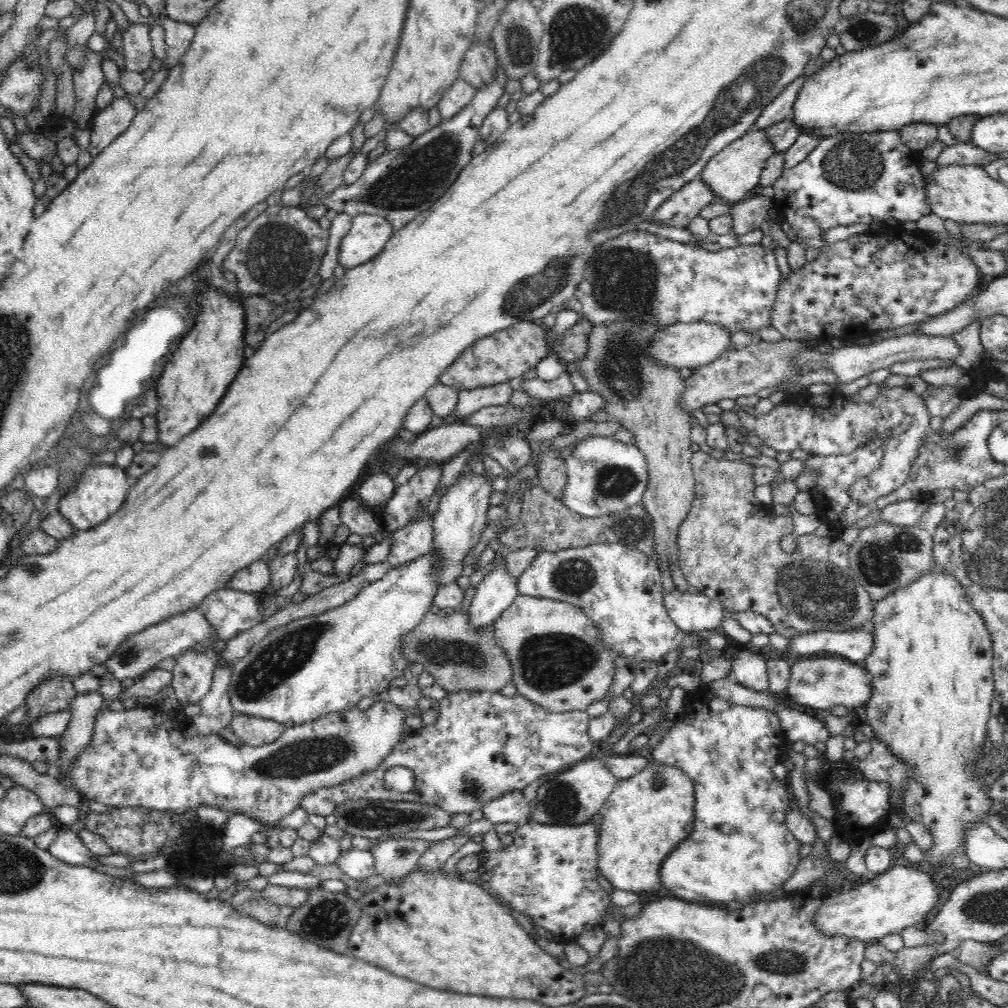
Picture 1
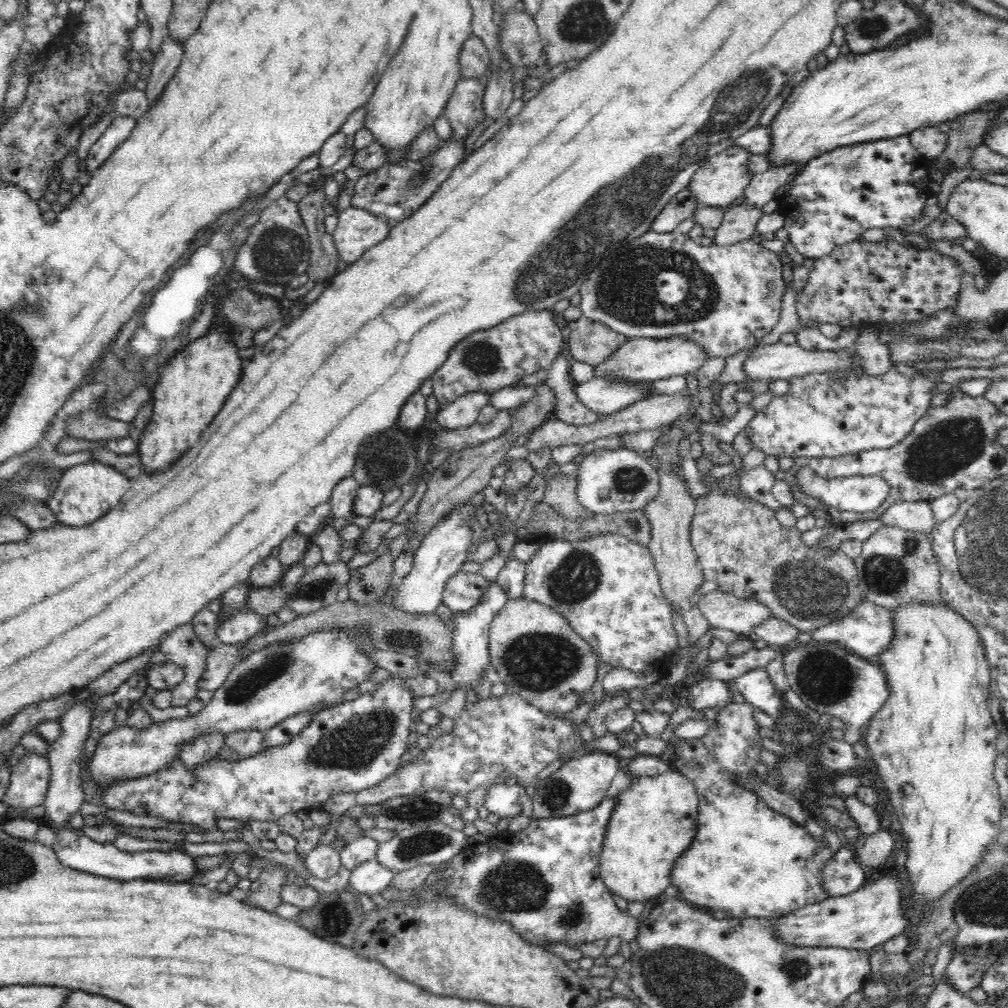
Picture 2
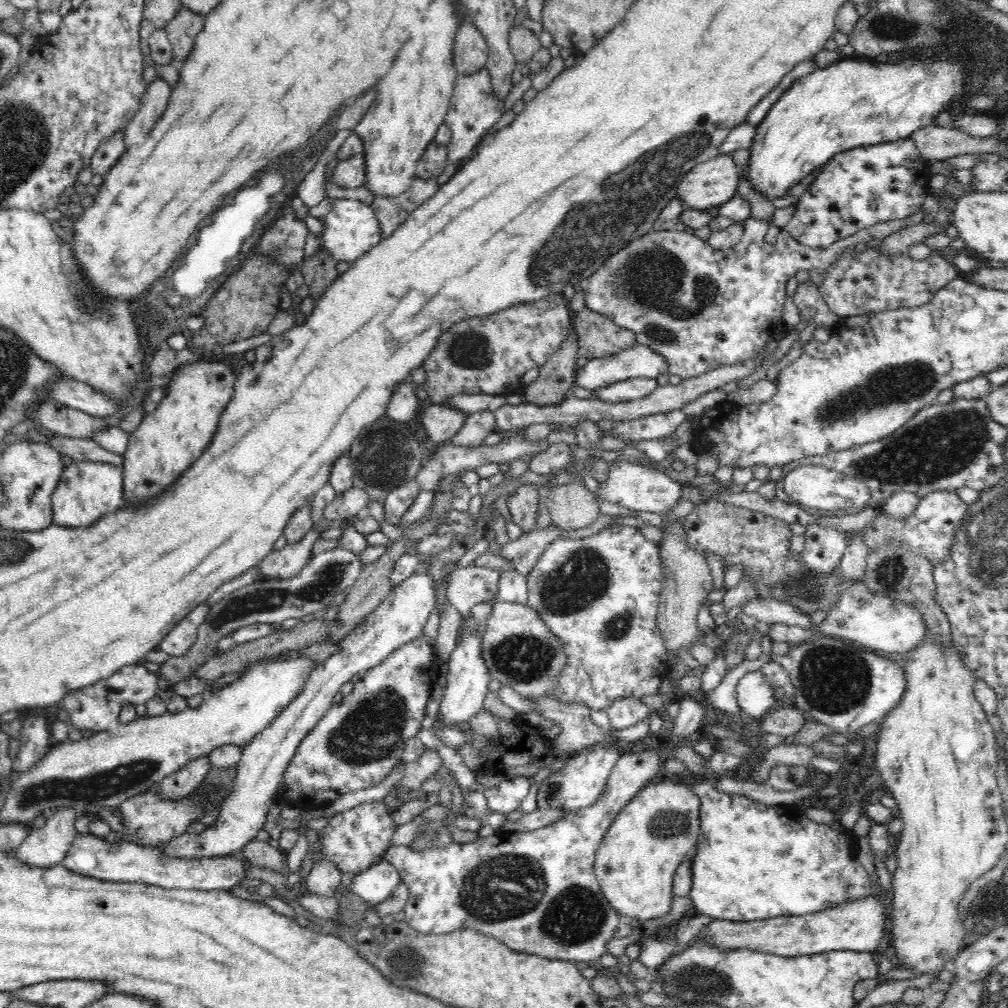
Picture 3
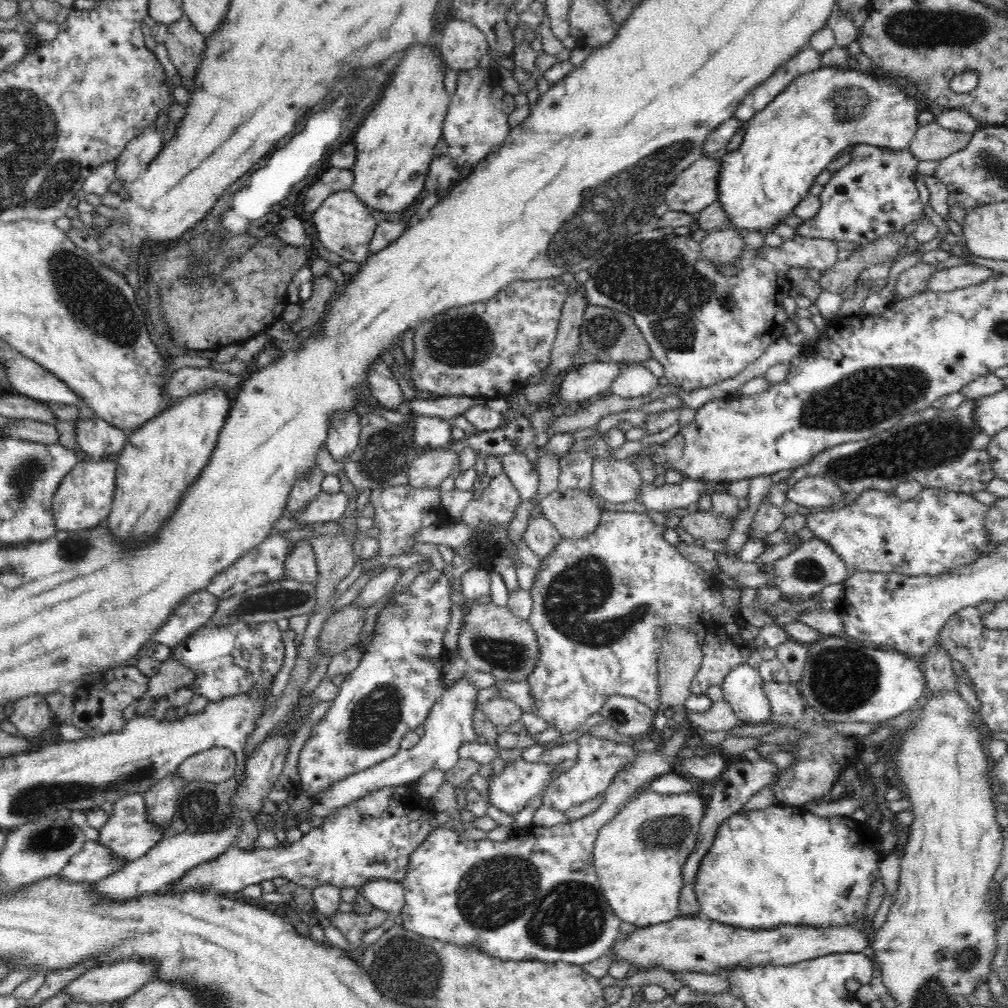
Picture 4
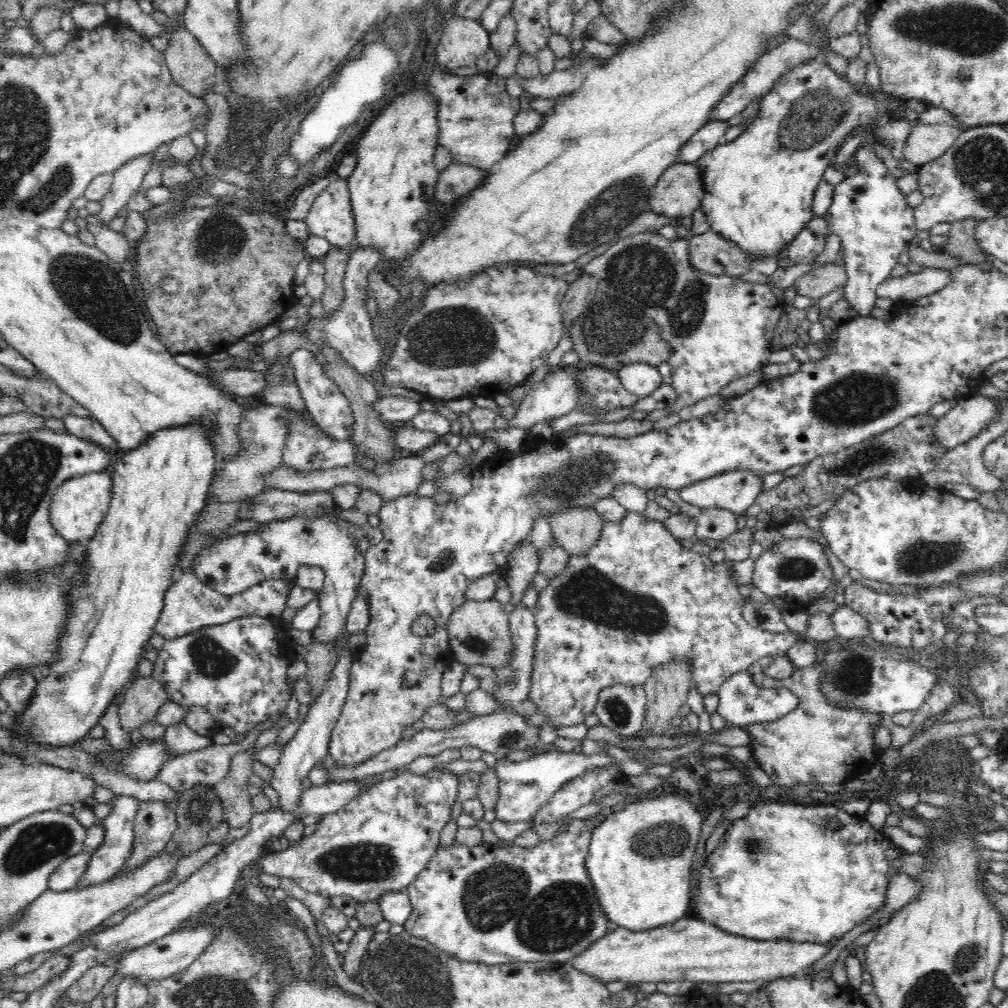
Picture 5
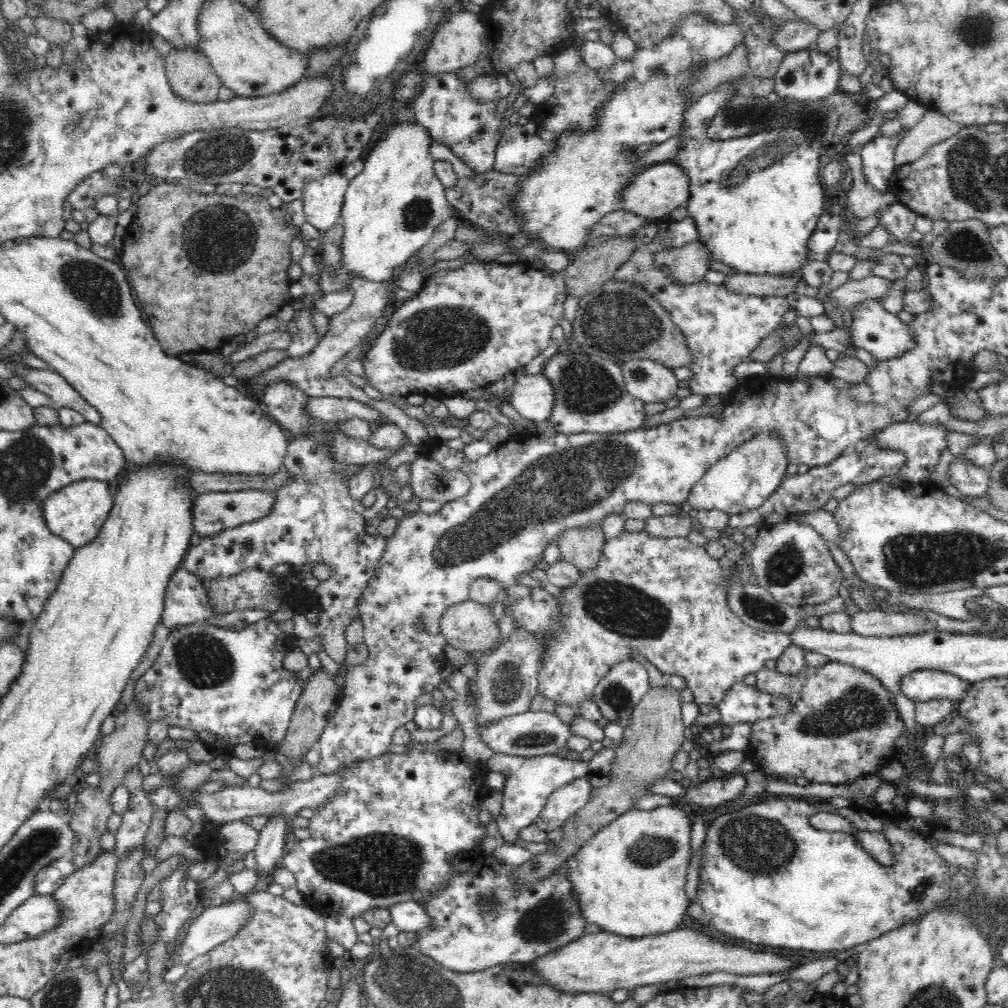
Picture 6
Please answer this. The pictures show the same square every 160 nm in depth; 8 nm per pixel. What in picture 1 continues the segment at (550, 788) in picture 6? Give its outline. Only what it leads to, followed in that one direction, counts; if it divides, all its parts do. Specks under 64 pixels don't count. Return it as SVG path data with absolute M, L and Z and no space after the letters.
M512 790L486 804L482 810L483 816L494 825L504 822L521 824L530 819L531 808L532 803L524 797L522 790Z

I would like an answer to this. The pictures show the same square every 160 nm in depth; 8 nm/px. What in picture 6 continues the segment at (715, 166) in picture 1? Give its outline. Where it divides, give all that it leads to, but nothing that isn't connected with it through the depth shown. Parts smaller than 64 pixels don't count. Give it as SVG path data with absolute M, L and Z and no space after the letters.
M658 163L636 174L632 182L622 190L620 208L647 219L671 215L672 210L690 200L690 179L676 163Z

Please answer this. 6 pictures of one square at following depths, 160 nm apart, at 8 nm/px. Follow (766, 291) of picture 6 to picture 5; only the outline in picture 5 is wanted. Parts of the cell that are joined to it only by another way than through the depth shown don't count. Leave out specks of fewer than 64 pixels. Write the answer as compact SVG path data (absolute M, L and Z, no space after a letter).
M828 263L814 268L794 282L797 294L816 300L846 286L846 268L836 263Z

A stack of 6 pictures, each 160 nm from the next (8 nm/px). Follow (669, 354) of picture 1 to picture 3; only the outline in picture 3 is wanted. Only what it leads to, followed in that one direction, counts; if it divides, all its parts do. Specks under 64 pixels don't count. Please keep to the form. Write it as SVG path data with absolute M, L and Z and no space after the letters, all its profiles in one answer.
M634 343L616 354L588 359L577 369L575 384L594 390L628 378L656 379L660 374L669 374L664 356L646 344Z

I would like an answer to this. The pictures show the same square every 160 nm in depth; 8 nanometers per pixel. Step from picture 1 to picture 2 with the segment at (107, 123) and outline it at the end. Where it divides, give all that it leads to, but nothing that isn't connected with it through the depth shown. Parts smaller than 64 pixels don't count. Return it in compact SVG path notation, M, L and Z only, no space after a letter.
M130 116L115 117L106 126L101 137L91 146L86 158L86 171L92 174L115 151L121 142L127 139L135 126L135 119Z

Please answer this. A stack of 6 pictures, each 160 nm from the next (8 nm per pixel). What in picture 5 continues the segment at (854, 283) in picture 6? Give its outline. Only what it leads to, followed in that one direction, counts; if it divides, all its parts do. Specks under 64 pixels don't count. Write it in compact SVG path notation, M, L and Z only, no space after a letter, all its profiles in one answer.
M925 267L916 274L909 273L903 277L894 274L888 277L876 288L876 294L878 297L891 298L896 303L910 302L942 290L952 280L954 277L949 269Z

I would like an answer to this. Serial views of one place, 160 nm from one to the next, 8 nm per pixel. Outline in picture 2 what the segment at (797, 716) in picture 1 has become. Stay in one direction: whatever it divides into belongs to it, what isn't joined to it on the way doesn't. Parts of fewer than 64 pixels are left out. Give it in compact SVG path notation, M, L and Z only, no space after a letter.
M765 667L755 668L742 674L734 681L734 688L753 709L758 708L775 719L782 716L783 698L775 692L776 688L769 679Z

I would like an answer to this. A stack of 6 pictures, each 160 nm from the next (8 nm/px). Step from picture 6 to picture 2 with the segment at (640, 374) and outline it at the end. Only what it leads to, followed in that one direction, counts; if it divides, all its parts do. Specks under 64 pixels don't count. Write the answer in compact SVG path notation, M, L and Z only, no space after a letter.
M595 376L584 384L575 385L575 393L586 408L607 416L628 408L631 404L644 399L646 395L649 396L648 385L649 382L643 386L630 381L621 382Z

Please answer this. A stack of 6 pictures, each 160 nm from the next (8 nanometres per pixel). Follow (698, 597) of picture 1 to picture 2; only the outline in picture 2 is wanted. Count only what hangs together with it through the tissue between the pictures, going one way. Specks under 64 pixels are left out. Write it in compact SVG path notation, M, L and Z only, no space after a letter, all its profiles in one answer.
M718 589L701 595L692 605L698 607L711 628L733 630L743 636L754 632L763 620L774 617L765 604L750 598L738 598Z

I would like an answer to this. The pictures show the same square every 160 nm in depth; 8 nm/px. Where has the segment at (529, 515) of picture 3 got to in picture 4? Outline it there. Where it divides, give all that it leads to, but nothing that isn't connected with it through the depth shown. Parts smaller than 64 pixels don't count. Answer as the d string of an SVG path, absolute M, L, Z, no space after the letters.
M542 514L528 521L523 538L534 554L544 562L544 560L548 560L548 556L560 542L562 535Z

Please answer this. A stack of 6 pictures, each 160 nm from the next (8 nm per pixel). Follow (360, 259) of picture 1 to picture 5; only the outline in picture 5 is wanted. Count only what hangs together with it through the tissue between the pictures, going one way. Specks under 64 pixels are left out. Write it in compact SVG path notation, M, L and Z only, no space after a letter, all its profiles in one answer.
M339 177L330 182L314 200L304 222L311 235L329 240L333 248L355 245L357 225L347 179Z

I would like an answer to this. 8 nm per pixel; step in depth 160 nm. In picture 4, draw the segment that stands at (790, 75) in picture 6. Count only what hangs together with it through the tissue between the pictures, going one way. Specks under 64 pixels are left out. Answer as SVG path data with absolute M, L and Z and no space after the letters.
M822 66L818 70L813 70L796 78L764 110L760 110L752 120L749 120L740 147L721 158L720 165L722 165L722 168L720 168L720 178L718 180L718 203L720 203L720 207L724 207L724 213L728 213L729 222L726 227L736 229L742 234L744 231L756 231L760 233L764 229L770 230L770 228L782 224L787 216L793 214L795 206L809 195L810 187L814 184L816 176L832 162L835 156L842 154L843 150L846 150L846 146L869 144L882 148L890 148L894 151L909 148L911 140L918 130L918 122L916 121L918 120L918 114L920 114L920 104L918 104L918 100L914 96L910 96L904 90L900 90L892 80L872 78L870 74L863 74L861 70L856 71L848 67Z

